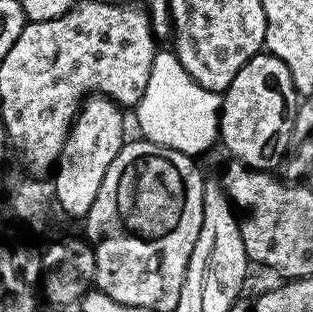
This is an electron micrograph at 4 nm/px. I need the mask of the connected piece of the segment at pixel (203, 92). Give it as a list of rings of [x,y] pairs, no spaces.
[[[161,49],[156,52],[145,93],[135,106],[135,113],[140,134],[151,143],[200,157],[219,139],[220,106],[220,92],[197,85],[197,81],[185,72],[175,53]]]

